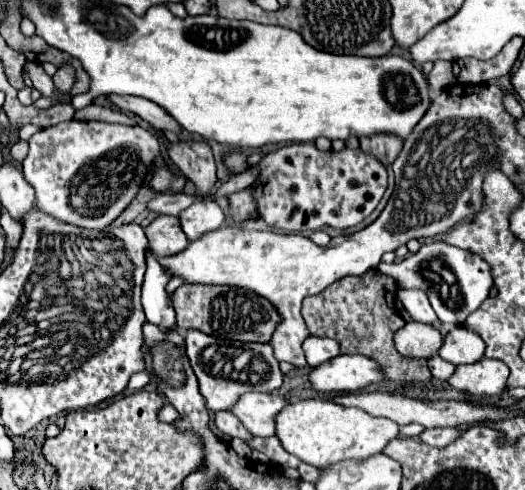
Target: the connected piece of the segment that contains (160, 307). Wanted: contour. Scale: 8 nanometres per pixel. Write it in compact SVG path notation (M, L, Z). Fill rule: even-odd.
M148 249L146 251L146 277L142 285L142 307L146 313L146 319L164 331L170 329L176 323L174 307L170 301L170 295L166 293L166 285L170 281L170 273L162 269L156 255Z

